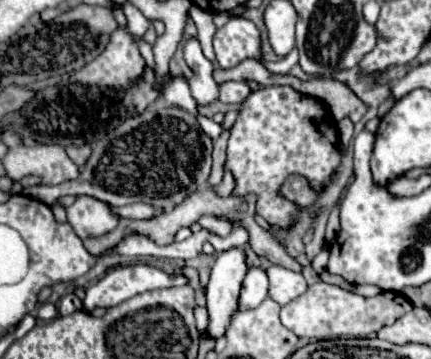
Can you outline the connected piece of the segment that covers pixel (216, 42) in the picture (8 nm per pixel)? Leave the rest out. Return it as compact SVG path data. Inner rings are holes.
M231 17L227 25L217 29L213 37L213 49L219 67L229 69L243 59L259 57L259 29L245 17Z

